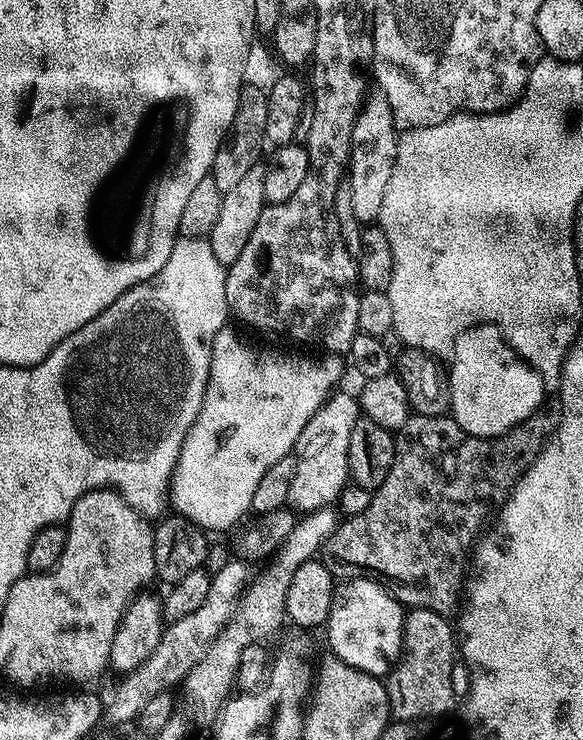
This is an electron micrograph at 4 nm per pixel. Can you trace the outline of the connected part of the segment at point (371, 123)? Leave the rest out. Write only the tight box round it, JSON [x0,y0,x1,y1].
[346,90,397,225]

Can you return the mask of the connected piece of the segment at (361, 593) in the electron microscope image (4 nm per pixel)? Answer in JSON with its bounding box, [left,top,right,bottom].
[326,578,405,677]

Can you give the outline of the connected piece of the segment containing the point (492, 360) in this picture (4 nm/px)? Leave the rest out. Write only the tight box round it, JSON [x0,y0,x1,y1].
[449,324,546,437]

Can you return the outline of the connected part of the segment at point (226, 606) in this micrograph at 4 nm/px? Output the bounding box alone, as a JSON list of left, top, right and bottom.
[106,558,250,724]

